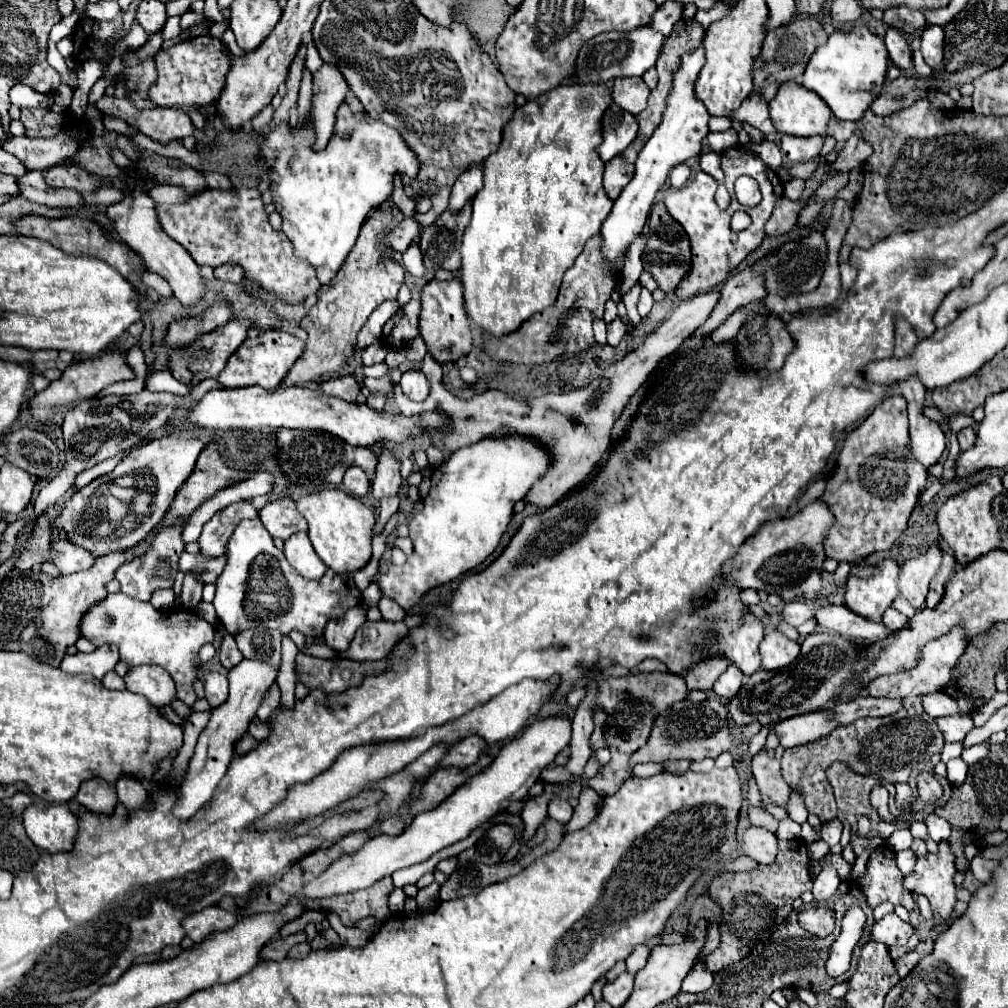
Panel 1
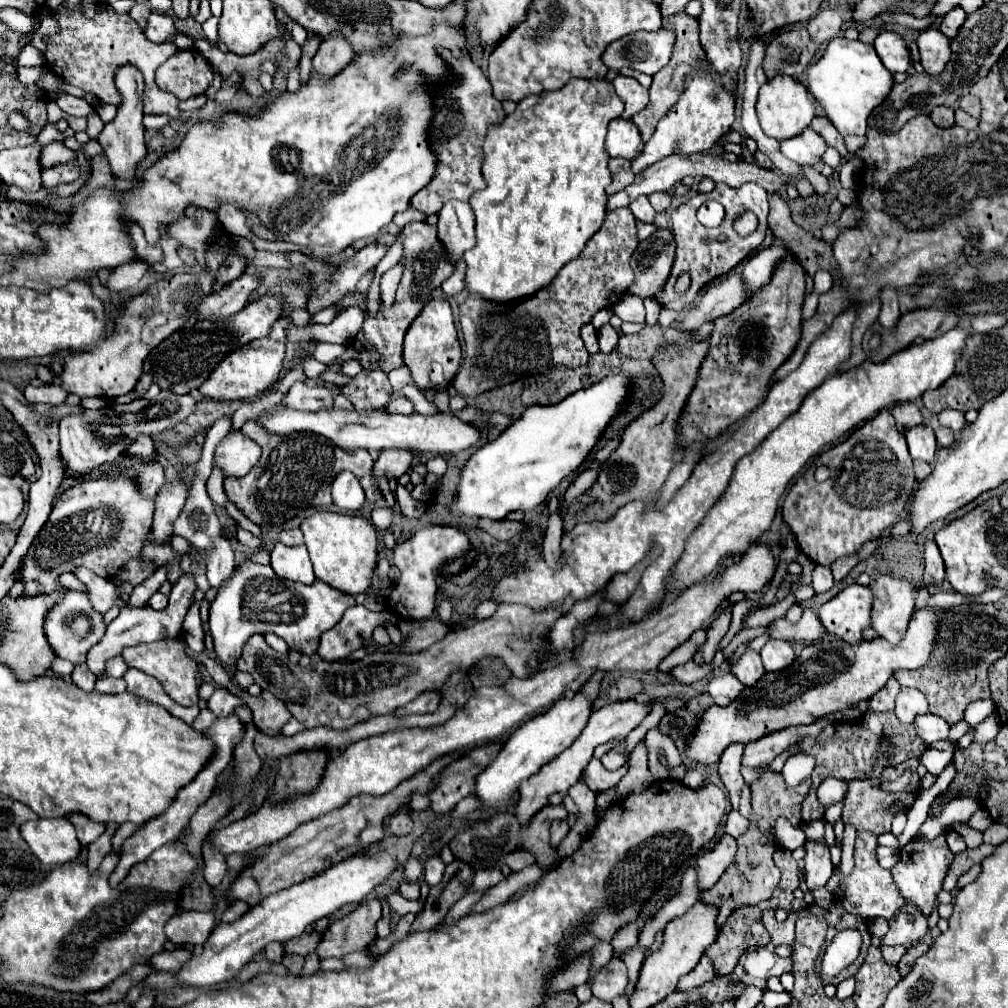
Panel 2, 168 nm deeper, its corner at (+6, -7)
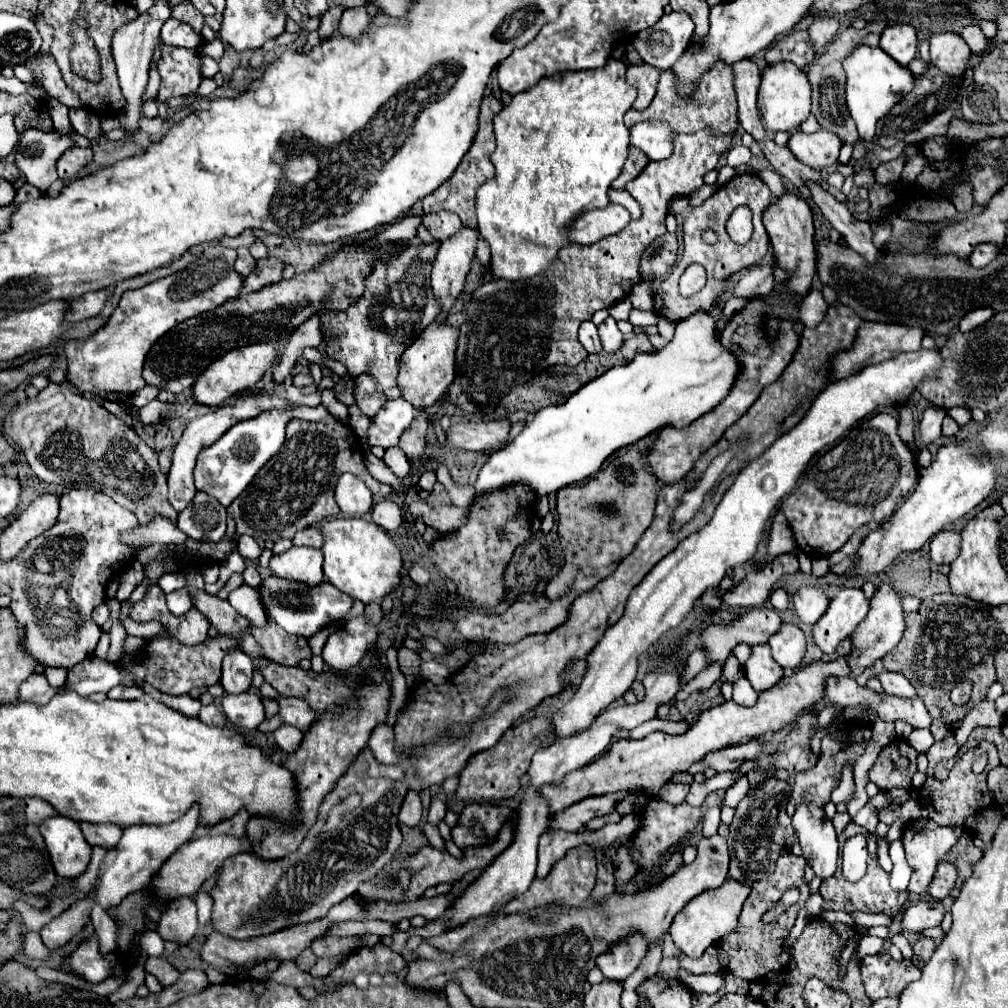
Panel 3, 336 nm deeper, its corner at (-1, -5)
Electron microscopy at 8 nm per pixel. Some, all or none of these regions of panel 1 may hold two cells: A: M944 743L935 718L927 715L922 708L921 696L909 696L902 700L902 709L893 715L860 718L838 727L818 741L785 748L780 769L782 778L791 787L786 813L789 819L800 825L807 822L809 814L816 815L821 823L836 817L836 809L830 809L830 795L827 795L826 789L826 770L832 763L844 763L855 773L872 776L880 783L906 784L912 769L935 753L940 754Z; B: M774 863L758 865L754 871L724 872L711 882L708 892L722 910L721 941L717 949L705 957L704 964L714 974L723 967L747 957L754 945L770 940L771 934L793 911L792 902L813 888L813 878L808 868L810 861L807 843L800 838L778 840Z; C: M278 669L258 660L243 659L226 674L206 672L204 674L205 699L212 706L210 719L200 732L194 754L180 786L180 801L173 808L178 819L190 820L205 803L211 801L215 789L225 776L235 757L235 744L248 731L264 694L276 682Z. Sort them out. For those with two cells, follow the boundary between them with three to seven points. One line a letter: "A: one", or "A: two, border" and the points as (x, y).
A: two, border (791, 789), (796, 789), (802, 795), (802, 801), (809, 813)
B: one
C: two, border (227, 675), (227, 698), (223, 703), (212, 708)

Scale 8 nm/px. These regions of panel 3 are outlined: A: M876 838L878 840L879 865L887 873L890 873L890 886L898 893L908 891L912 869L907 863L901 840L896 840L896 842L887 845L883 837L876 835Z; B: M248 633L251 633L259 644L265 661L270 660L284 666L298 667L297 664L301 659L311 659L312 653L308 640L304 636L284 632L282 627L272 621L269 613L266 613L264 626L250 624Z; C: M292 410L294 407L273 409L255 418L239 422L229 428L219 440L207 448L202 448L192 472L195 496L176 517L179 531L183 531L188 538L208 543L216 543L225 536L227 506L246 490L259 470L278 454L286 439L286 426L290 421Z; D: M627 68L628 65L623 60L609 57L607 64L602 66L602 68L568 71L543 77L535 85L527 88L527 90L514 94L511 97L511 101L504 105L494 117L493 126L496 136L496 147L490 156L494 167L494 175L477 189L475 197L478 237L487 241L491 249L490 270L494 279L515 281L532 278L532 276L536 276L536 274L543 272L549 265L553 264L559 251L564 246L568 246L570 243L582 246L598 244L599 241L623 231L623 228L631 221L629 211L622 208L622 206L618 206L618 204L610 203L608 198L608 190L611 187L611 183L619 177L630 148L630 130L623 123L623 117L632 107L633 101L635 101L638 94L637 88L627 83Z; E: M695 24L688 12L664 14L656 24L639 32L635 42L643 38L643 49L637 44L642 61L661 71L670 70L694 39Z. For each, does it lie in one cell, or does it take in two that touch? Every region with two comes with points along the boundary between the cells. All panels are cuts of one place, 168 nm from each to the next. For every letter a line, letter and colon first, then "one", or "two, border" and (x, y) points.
A: two, border (889, 845), (888, 856), (892, 864), (890, 873)
B: one
C: two, border (196, 491), (202, 491), (210, 495), (225, 508)
D: two, border (609, 204), (603, 208), (590, 209), (579, 214), (569, 226), (567, 238), (570, 242)
E: one

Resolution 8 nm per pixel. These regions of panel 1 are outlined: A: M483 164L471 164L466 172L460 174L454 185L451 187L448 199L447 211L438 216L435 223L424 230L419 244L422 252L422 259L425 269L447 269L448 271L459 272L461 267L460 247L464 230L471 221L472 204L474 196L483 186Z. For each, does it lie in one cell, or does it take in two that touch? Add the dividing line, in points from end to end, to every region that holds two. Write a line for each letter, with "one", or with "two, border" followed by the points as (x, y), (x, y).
A: two, border (470, 202), (457, 215), (447, 210)

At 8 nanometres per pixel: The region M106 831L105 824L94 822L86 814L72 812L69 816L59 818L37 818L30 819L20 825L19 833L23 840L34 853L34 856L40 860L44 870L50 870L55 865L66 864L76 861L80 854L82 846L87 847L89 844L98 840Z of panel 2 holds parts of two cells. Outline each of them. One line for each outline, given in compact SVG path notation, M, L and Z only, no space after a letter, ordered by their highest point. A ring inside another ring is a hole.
M72 812L67 817L69 822L72 822L74 825L78 841L80 841L80 845L83 847L87 847L95 840L98 840L106 831L105 824L94 822L94 820L90 819L86 814Z
M66 816L27 820L20 825L19 833L44 870L76 861L82 848L76 829Z

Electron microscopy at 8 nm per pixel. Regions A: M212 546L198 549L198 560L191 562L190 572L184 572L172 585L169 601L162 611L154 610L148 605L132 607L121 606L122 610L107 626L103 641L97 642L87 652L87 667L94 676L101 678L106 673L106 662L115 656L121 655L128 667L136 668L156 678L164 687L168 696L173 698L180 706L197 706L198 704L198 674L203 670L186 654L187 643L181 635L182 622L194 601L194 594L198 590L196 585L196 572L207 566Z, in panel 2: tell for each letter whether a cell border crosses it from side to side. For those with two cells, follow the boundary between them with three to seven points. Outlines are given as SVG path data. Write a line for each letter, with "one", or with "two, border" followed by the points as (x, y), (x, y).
A: two, border (180, 635), (151, 642), (135, 642), (127, 645), (121, 654)

